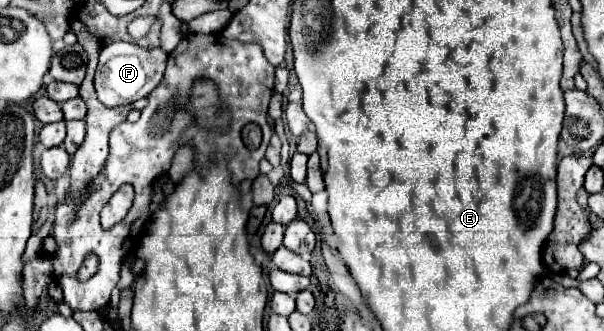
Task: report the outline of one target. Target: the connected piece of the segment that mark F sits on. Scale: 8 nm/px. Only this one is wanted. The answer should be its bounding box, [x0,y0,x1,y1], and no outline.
[95,41,167,107]

